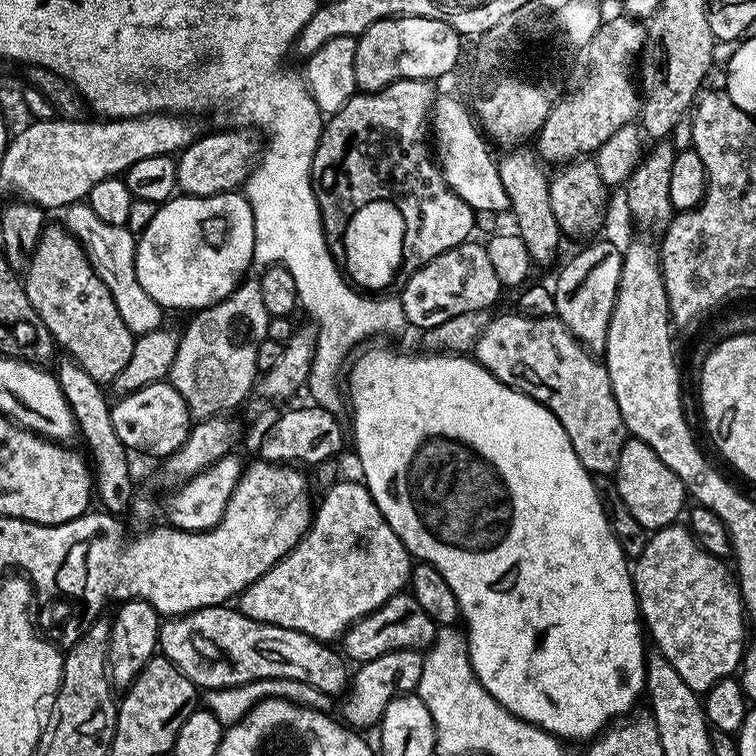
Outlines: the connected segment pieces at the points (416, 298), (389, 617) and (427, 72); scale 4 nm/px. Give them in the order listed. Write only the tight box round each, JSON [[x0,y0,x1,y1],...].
[[398,242,502,330],[342,594,437,662],[354,16,462,92]]

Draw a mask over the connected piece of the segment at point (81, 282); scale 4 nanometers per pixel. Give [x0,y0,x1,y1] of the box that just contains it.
[22,223,134,386]

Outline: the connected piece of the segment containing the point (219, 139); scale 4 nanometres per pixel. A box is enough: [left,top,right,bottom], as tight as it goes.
[175,130,262,196]

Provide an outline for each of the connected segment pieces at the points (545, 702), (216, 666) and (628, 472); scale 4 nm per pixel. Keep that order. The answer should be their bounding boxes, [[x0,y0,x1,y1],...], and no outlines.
[[346,348,646,742],[159,606,349,697],[614,438,686,529]]

